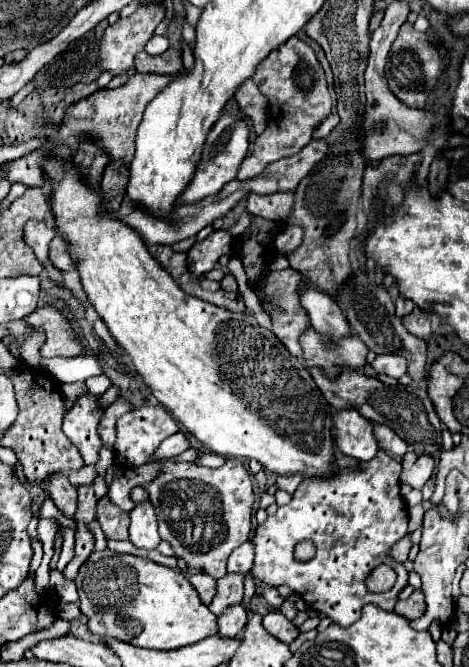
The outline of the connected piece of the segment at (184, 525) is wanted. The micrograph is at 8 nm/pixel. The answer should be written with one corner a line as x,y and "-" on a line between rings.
158,459
162,463
160,473
156,479
152,479
148,485
142,485
150,501
156,509
156,517
160,523
160,537
168,541
178,559
184,559
190,569
202,571
212,575
214,579
220,579
226,575
226,561
230,553
246,543
250,539
252,529
252,505
254,505
254,493
252,493
252,477
248,469
238,459
228,459
220,469
208,469
194,463
182,463
174,459

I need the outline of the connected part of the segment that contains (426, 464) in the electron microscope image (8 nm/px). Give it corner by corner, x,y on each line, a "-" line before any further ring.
420,455
412,469
402,471
400,481
402,481
402,483
408,483
408,485
412,485
414,489
422,489
422,487
424,487
424,483
432,477
434,469
436,469
434,459
432,459
430,455

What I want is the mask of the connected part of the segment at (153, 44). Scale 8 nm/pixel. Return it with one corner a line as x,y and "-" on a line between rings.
154,35
154,37
146,43
146,47
144,47
144,51
150,53
150,55
162,55
166,49
168,49
168,39
162,37
162,35

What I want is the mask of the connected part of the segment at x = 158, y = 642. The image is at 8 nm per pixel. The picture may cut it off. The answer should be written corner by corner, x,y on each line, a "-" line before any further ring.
108,549
92,551
90,559
82,563
74,583
80,595
80,611
88,619
88,629
98,637
114,637
146,649
174,649
168,645
192,645
200,639
216,635
218,631
216,615
212,615
212,611
200,601
196,589
188,583
184,573
156,565
150,559
134,557
128,553
114,553

